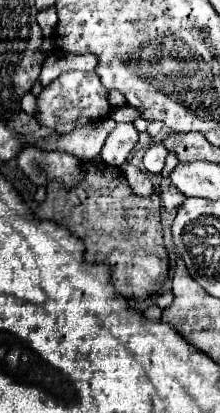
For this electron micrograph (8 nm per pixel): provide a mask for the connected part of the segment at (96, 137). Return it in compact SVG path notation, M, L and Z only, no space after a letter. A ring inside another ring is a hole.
M106 118L98 124L90 124L90 128L78 128L78 132L70 132L70 136L56 136L50 140L36 142L40 148L58 148L66 150L82 160L92 160L100 156L100 150L108 138L108 134L114 130L116 122L112 118Z

